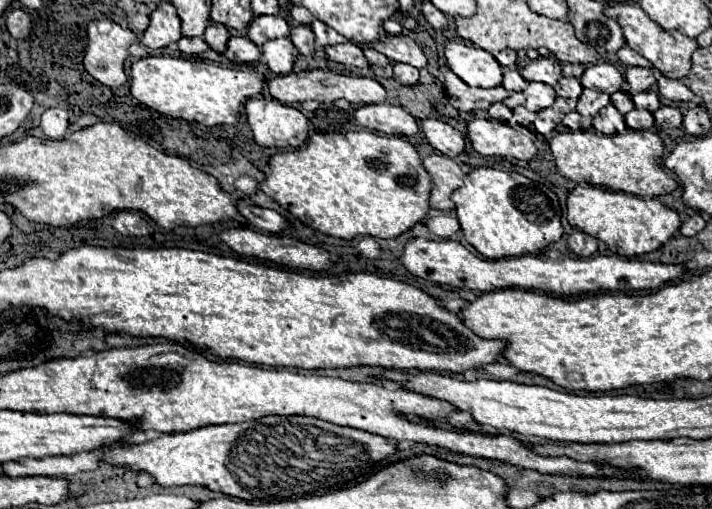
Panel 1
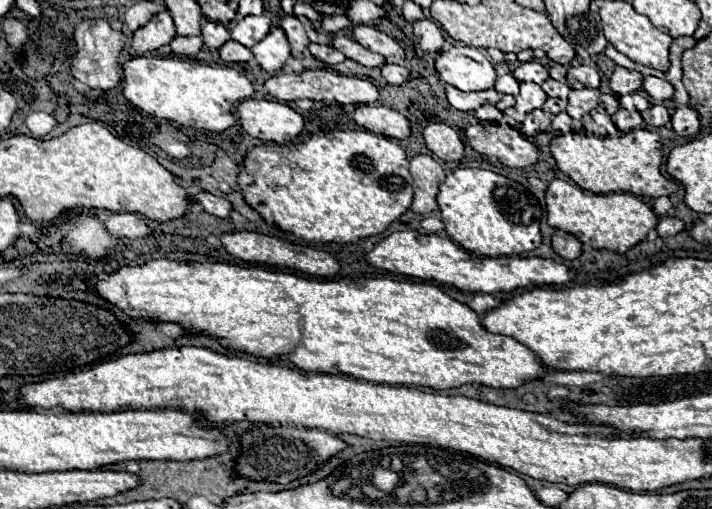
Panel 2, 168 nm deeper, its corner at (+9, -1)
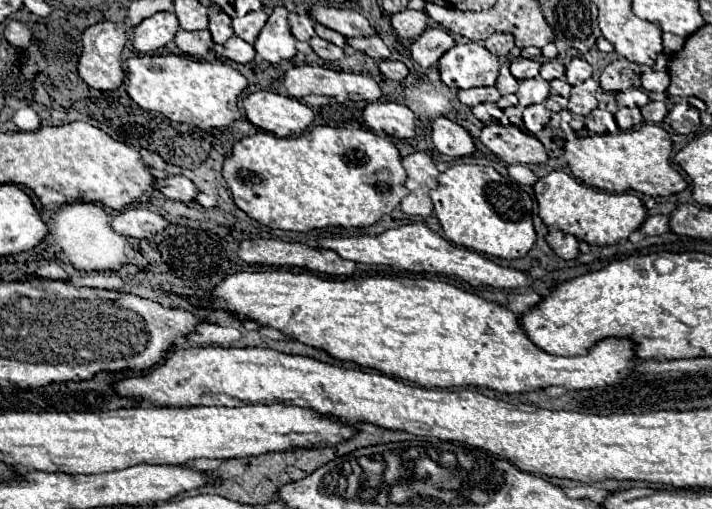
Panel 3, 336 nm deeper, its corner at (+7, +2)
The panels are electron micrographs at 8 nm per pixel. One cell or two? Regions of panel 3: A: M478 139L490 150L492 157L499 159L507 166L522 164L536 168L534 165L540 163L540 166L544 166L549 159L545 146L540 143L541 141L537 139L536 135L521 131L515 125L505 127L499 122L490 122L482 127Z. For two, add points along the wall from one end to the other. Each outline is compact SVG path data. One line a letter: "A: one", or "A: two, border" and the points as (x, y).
A: one

